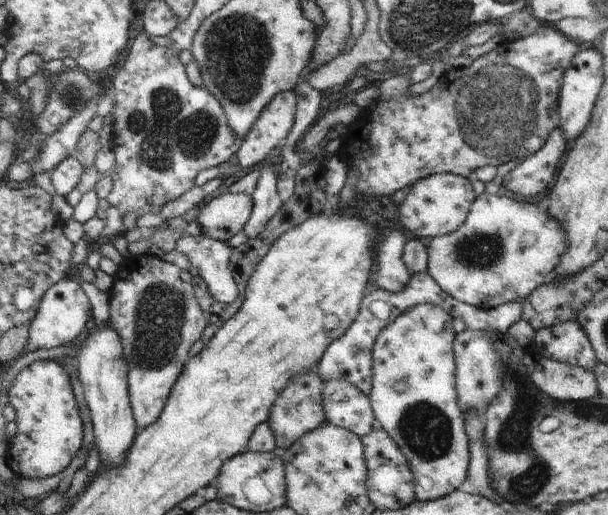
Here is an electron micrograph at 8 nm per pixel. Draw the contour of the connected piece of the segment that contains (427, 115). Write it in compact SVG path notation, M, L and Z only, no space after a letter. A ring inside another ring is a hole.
M540 25L538 30L533 35L522 37L518 40L506 39L501 46L493 49L487 54L483 54L478 59L471 63L470 67L458 67L450 69L442 74L438 79L436 85L429 91L421 95L413 95L409 91L409 87L412 85L410 76L404 74L388 74L385 76L383 83L380 83L379 91L377 92L377 99L369 109L362 109L358 112L357 120L354 124L351 124L350 129L347 131L346 136L343 137L343 146L340 148L339 154L341 158L345 159L349 163L349 169L357 171L357 183L356 191L363 193L363 195L371 195L371 197L377 197L377 195L391 195L403 187L409 187L415 185L417 181L425 179L430 175L435 174L455 174L466 178L471 178L476 169L484 167L485 165L491 165L499 167L503 163L509 161L519 161L518 158L523 160L529 155L533 155L536 151L541 149L542 145L545 145L545 141L549 139L549 135L558 128L557 123L551 119L549 111L557 107L559 88L561 87L561 81L563 81L563 73L565 69L569 67L569 63L576 53L579 53L579 47L573 41L569 41L567 36L561 31L557 30L554 25Z

